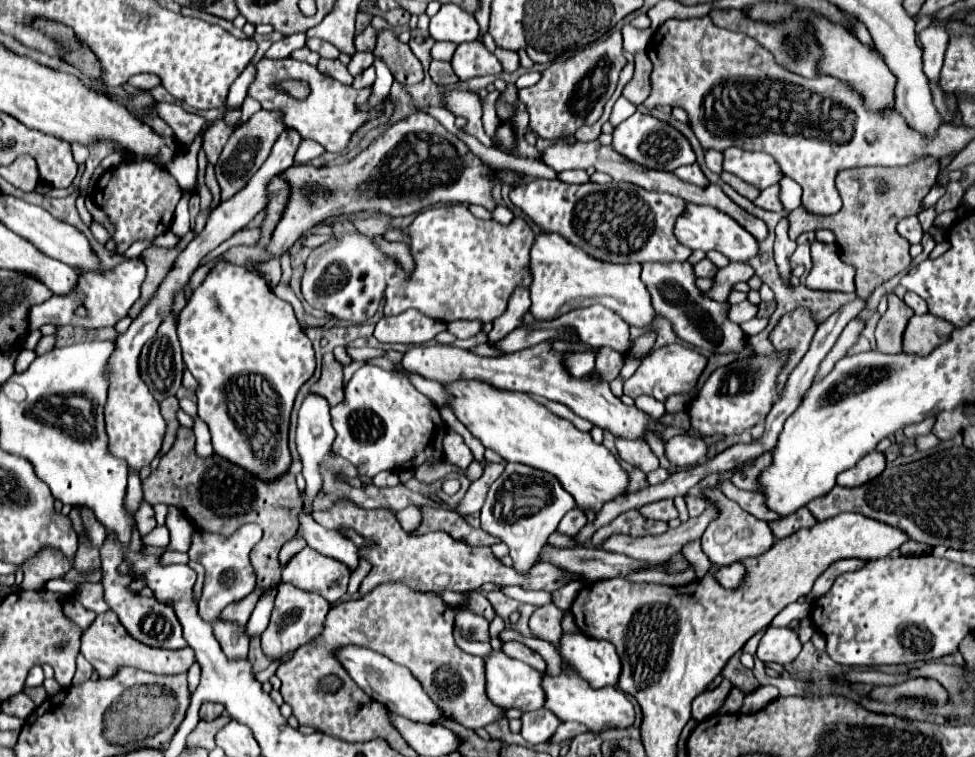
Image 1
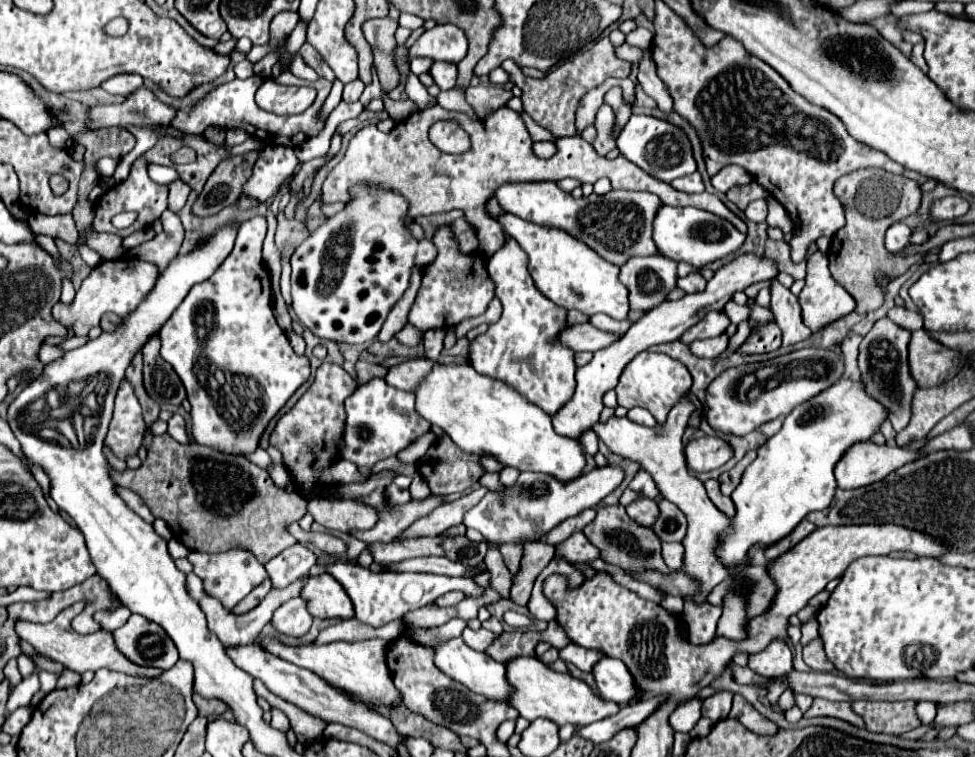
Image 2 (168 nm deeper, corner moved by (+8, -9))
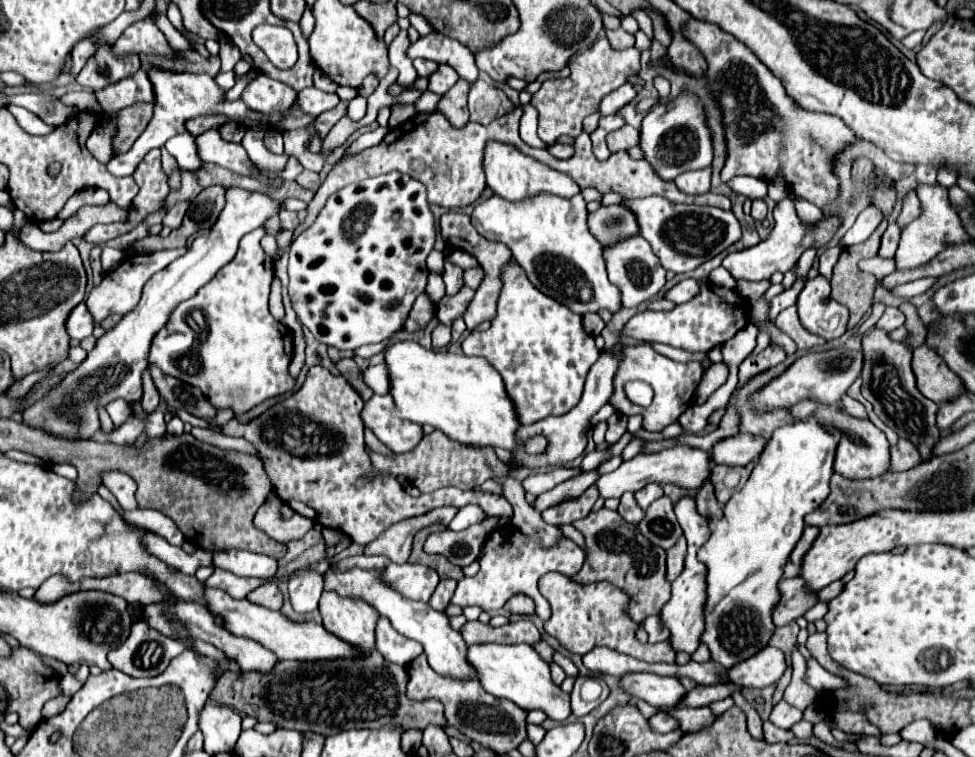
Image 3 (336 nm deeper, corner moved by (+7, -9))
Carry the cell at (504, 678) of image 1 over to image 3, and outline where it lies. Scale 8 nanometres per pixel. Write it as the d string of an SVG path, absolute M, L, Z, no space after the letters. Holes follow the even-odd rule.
M350 569L344 573L336 573L336 571L328 571L324 577L324 589L326 591L336 591L344 597L356 597L356 599L364 599L366 603L370 603L380 615L388 617L392 627L402 633L404 637L410 637L414 641L420 641L424 647L424 653L428 655L428 663L430 667L444 675L444 677L452 677L452 679L478 679L476 671L472 669L472 665L468 665L468 645L466 641L460 637L458 631L454 631L448 623L446 613L440 613L436 609L432 609L428 603L420 603L420 601L412 601L396 591L392 591L386 583L380 581L380 573L382 571L364 571L364 569Z

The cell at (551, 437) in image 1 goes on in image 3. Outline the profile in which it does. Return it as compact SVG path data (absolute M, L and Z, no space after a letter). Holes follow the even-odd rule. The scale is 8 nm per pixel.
M398 341L386 349L386 365L398 417L420 425L428 423L444 431L452 441L472 447L502 447L508 451L522 447L526 453L544 453L548 447L548 441L540 435L518 441L520 421L516 421L516 407L504 389L500 373L482 357L434 353L414 341Z

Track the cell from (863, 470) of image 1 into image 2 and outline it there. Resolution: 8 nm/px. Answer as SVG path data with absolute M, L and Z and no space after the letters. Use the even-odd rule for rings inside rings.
M871 439L859 441L837 461L835 479L841 489L865 487L885 479L887 473L917 461L921 455L921 449L877 445Z

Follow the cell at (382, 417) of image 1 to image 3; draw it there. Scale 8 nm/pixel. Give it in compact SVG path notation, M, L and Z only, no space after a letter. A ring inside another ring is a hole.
M372 395L372 399L364 403L360 419L364 427L372 429L372 433L394 453L412 451L424 435L422 425L396 417L396 407L390 395Z

